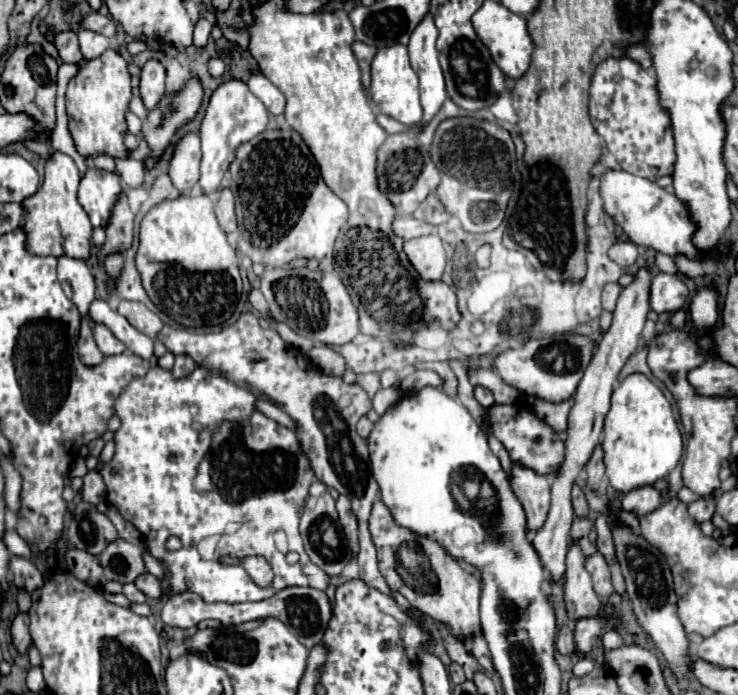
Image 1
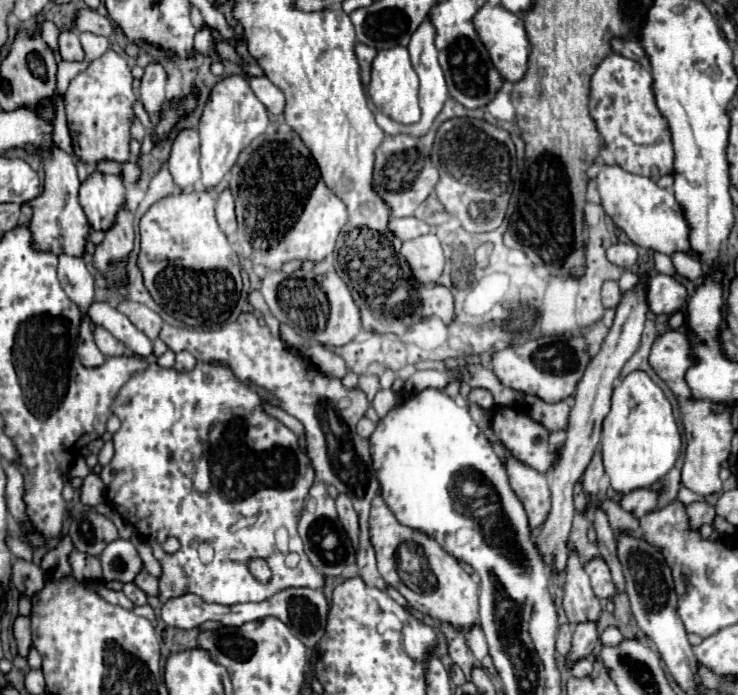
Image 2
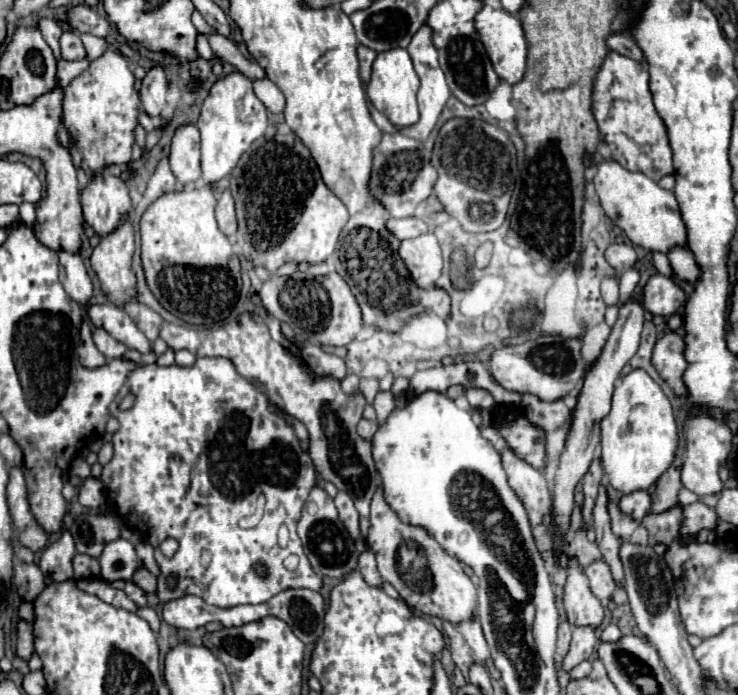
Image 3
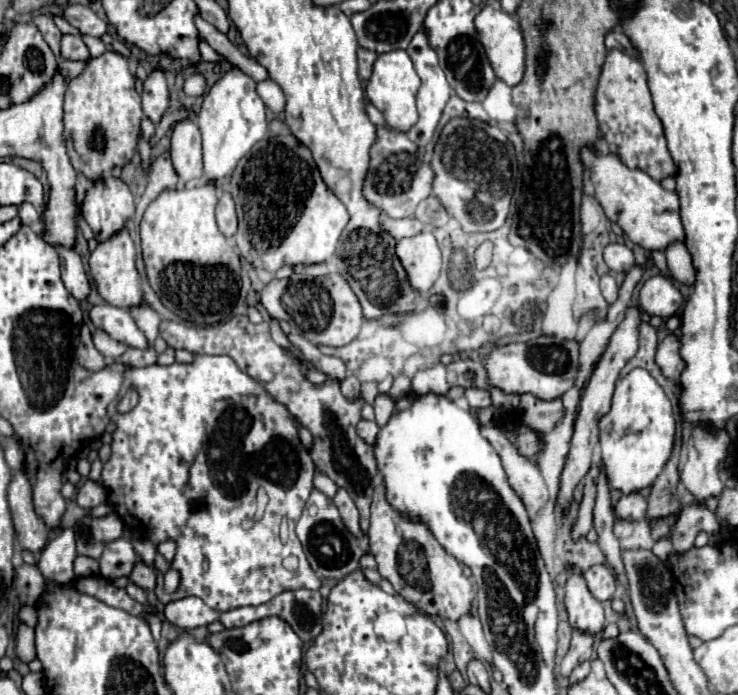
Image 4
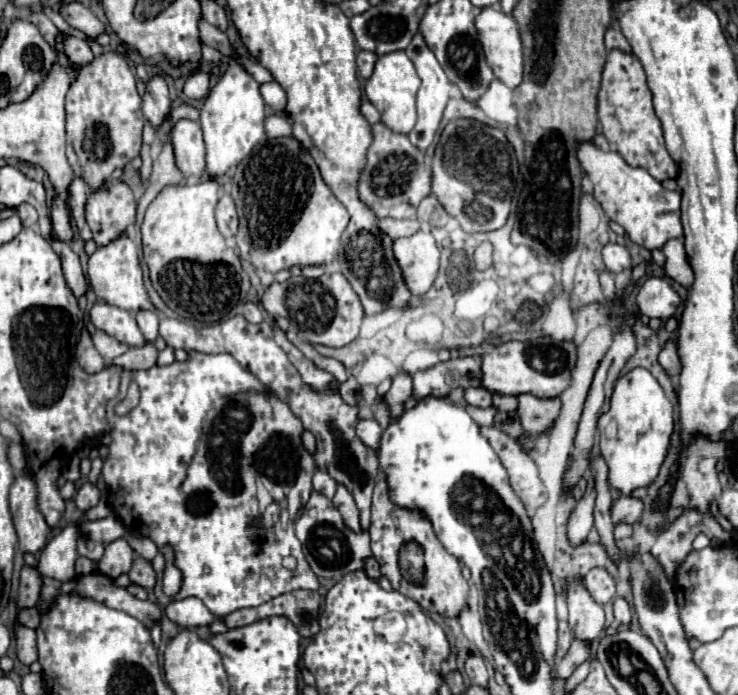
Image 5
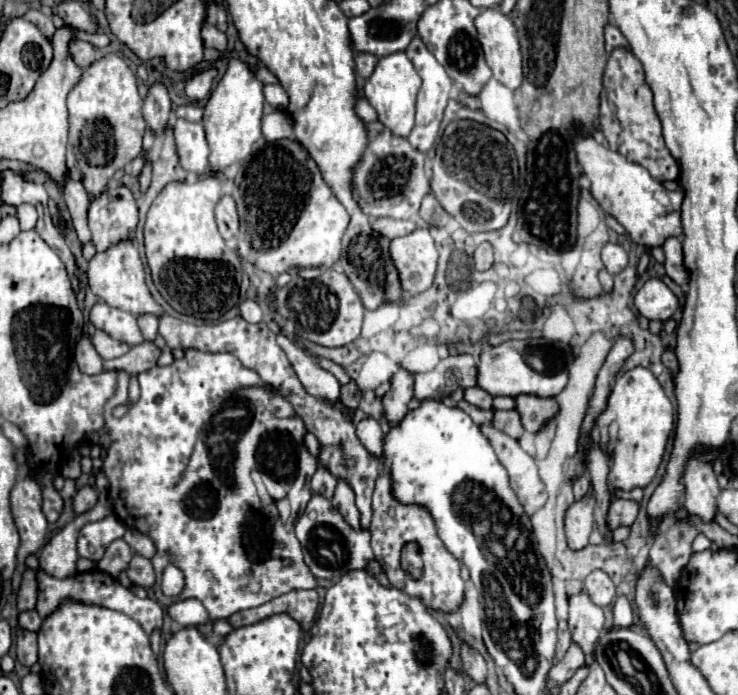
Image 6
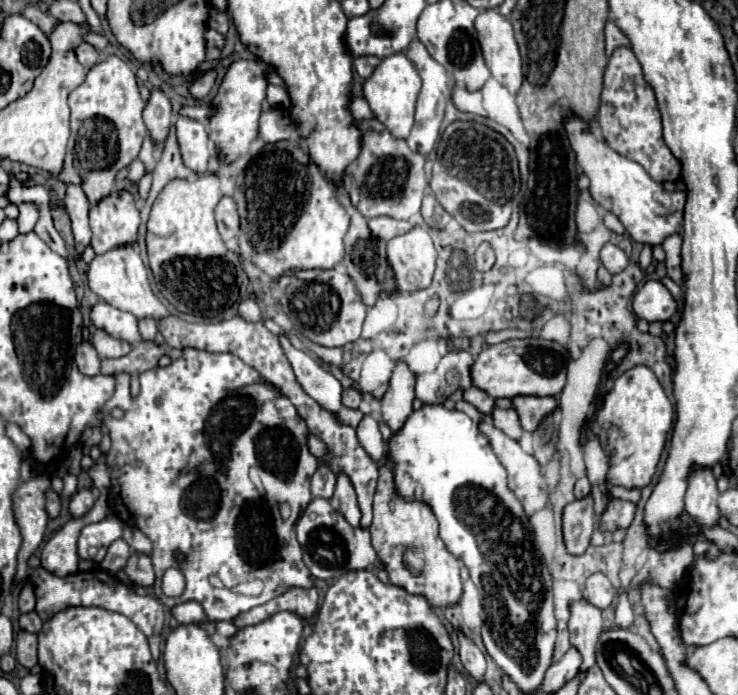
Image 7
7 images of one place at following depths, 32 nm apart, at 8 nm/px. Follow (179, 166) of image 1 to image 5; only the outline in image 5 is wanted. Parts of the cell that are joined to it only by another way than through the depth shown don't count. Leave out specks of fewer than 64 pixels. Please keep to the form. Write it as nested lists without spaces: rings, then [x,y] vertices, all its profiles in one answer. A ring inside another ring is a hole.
[[[178,120],[172,128],[172,146],[178,170],[186,178],[200,178],[204,174],[204,140],[200,124],[192,120]]]

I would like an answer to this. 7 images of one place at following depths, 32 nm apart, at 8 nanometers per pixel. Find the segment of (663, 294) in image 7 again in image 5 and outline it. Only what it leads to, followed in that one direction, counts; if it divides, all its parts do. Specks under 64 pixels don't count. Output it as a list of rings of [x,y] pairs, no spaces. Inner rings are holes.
[[[648,278],[636,298],[640,314],[646,314],[648,318],[660,318],[668,320],[674,316],[676,308],[680,306],[678,292],[664,280],[664,278]]]

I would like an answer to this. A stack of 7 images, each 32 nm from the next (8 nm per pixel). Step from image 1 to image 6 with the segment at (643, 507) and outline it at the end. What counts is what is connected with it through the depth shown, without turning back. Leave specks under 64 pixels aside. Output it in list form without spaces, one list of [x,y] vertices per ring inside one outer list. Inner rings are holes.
[[[616,498],[610,504],[610,512],[608,512],[608,524],[612,530],[616,530],[618,526],[630,526],[636,516],[640,512],[640,504],[634,500],[624,500],[624,498]]]

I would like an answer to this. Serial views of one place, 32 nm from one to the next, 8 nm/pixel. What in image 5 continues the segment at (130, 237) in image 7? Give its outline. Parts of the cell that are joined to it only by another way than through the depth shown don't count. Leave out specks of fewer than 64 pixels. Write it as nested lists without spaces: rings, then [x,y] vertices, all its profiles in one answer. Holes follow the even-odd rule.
[[[106,182],[104,188],[98,188],[96,192],[88,194],[84,212],[86,212],[86,222],[94,234],[96,244],[106,246],[114,238],[118,238],[134,222],[136,200],[132,196],[132,190],[124,182]]]

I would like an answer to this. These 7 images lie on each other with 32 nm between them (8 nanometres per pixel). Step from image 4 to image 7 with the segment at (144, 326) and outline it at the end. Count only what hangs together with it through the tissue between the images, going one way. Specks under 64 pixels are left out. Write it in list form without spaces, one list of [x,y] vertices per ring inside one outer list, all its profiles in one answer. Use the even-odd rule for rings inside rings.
[[[140,320],[138,326],[140,326],[140,334],[142,334],[144,340],[154,340],[154,336],[158,332],[158,322],[156,320]]]

